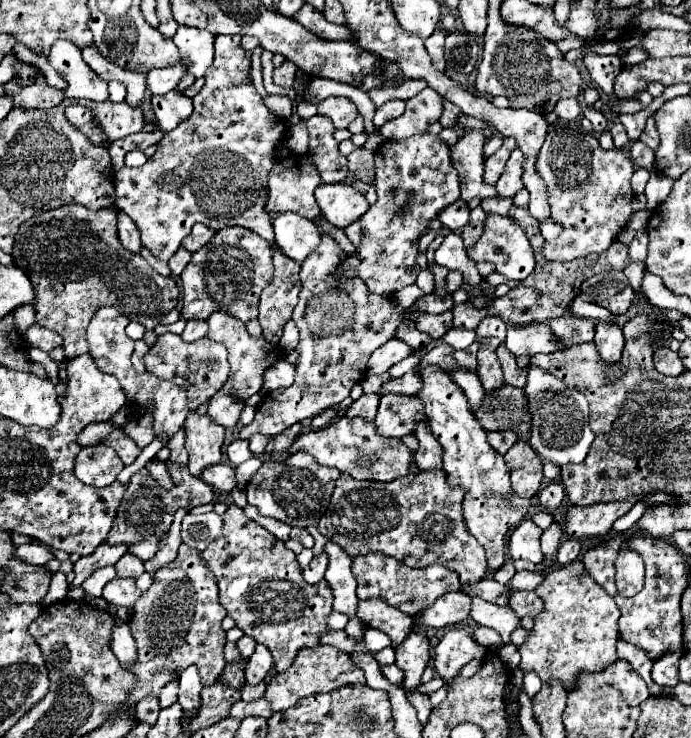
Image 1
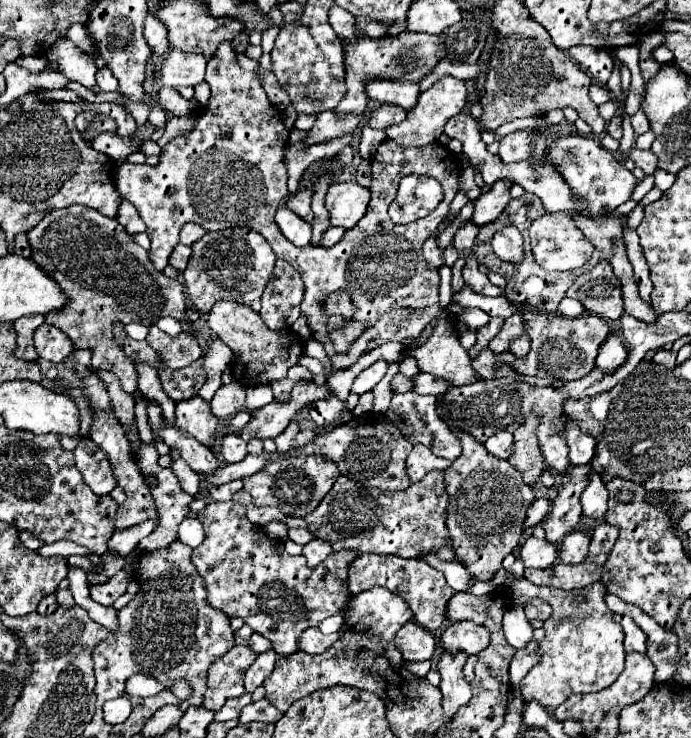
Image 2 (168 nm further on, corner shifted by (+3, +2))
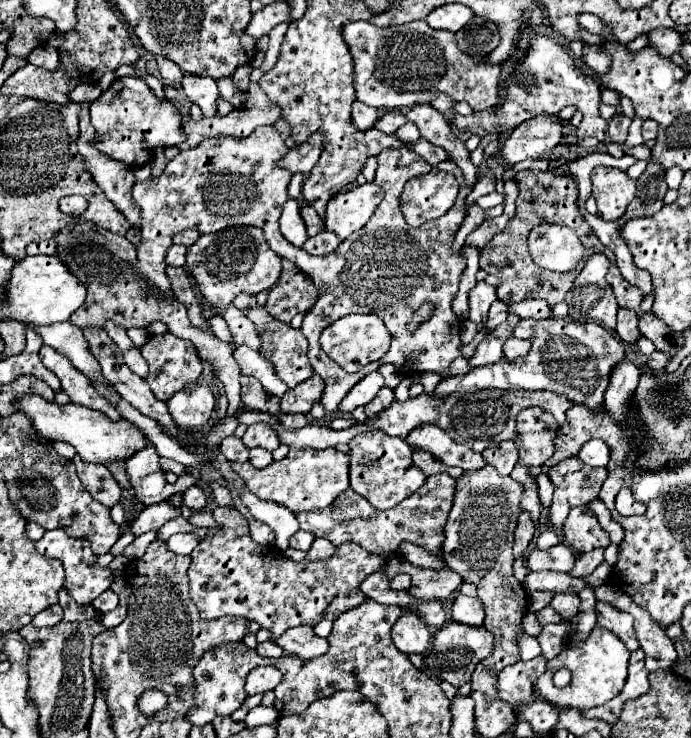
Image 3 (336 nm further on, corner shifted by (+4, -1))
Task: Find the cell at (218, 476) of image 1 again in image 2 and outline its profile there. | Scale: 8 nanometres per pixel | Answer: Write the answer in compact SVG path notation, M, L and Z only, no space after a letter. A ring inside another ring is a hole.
M148 401L148 419L150 419L150 427L160 435L160 439L168 445L168 447L178 447L178 451L182 453L184 461L192 467L192 471L196 471L198 475L210 475L216 473L216 469L220 467L220 461L216 459L216 455L206 449L202 443L194 441L194 437L186 437L186 433L178 433L178 429L168 427L162 423L162 411L156 403Z

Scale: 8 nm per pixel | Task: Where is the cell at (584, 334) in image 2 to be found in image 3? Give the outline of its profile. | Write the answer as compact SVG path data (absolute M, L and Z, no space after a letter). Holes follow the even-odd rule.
M559 318L541 320L541 322L539 320L519 320L519 324L513 330L513 336L523 338L523 340L531 340L531 352L529 352L529 356L525 356L525 360L509 362L509 360L501 358L495 364L473 368L465 376L453 376L453 378L441 380L441 384L435 390L435 396L449 396L449 394L455 394L455 392L469 394L469 392L479 392L479 390L487 390L487 388L551 390L551 392L557 392L561 396L569 398L573 404L587 406L591 412L595 412L603 404L603 394L609 386L611 370L625 358L625 346L609 330L605 330L605 328L601 328L599 324L593 324L593 322L587 322L587 324L567 322L567 324L563 324L563 320L559 320Z

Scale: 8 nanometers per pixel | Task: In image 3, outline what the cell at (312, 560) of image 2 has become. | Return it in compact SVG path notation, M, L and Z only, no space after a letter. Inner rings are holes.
M315 538L311 550L307 552L307 558L311 558L311 560L323 560L323 558L333 556L333 552L335 552L335 546L327 538Z

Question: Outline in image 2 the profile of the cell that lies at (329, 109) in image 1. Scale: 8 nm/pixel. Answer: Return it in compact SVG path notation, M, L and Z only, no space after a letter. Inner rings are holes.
M332 5L330 13L328 13L328 21L330 21L332 29L336 31L336 35L342 39L344 49L346 49L346 87L348 87L348 91L346 91L344 99L338 103L338 107L332 109L338 117L346 117L350 113L354 113L354 115L364 113L366 103L368 103L368 97L364 93L364 83L370 77L374 77L374 75L376 77L394 77L394 79L418 83L446 55L446 51L442 47L438 47L438 37L428 35L428 33L404 31L398 37L390 37L390 39L358 37L354 33L354 15L338 5Z

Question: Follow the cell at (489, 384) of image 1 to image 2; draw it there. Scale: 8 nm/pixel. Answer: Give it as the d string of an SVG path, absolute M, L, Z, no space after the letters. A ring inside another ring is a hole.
M500 317L490 319L490 323L478 331L478 341L476 341L474 349L470 349L470 355L472 355L472 357L476 357L482 349L486 349L486 347L488 347L488 343L490 343L498 333L500 333L502 325L504 325L504 319L500 319Z

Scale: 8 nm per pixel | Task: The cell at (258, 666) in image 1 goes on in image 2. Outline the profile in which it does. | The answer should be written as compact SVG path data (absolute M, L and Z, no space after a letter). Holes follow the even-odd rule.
M272 649L256 657L256 661L246 671L246 679L244 679L246 693L254 693L254 689L264 683L264 679L274 671L274 663L276 663L276 653Z

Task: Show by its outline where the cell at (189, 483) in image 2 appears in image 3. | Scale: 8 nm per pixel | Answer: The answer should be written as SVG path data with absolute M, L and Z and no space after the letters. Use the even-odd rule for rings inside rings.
M191 486L185 490L183 494L183 500L185 500L185 506L189 506L191 510L203 510L207 506L207 498L203 494L203 490L199 486Z

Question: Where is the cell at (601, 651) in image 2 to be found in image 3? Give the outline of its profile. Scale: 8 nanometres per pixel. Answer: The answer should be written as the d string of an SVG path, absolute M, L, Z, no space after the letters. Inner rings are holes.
M597 624L587 642L583 642L581 646L575 646L569 640L567 646L561 650L561 654L547 662L545 674L539 676L539 680L535 684L537 694L545 696L545 700L549 700L551 704L557 704L561 708L589 710L595 706L603 706L605 702L609 702L613 696L617 696L623 690L625 680L627 680L627 660L629 660L629 650L625 648L625 644L621 640L617 640L617 636L613 636L609 630L605 630ZM561 666L569 668L573 674L571 684L565 688L557 688L553 684L553 674Z

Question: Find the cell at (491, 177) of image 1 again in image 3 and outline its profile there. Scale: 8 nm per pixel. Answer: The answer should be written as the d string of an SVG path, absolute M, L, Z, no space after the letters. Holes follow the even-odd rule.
M535 116L521 122L503 142L501 158L517 164L525 158L545 158L563 136L563 124L557 116Z

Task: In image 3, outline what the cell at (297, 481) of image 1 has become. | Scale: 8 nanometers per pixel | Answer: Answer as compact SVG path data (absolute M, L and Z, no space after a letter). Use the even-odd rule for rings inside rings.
M295 448L289 450L287 458L279 462L271 462L267 468L259 470L253 468L251 462L233 462L233 472L243 478L247 488L257 494L261 500L273 500L285 504L291 512L309 512L319 510L335 502L335 498L349 488L349 456L335 450L311 450L305 448L297 452Z

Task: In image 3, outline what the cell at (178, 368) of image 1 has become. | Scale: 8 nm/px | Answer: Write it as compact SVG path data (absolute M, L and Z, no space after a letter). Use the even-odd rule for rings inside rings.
M107 320L107 322L105 322L105 330L107 330L107 334L113 338L113 342L119 346L119 350L129 350L129 348L133 348L133 342L129 340L129 336L127 336L127 332L125 332L123 326L115 324L113 320Z

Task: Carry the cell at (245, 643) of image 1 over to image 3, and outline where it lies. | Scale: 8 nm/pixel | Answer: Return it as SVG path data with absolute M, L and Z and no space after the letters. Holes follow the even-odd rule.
M273 640L261 642L261 644L257 646L257 652L259 652L261 656L267 656L267 658L279 658L279 656L283 656L283 650L281 650Z

